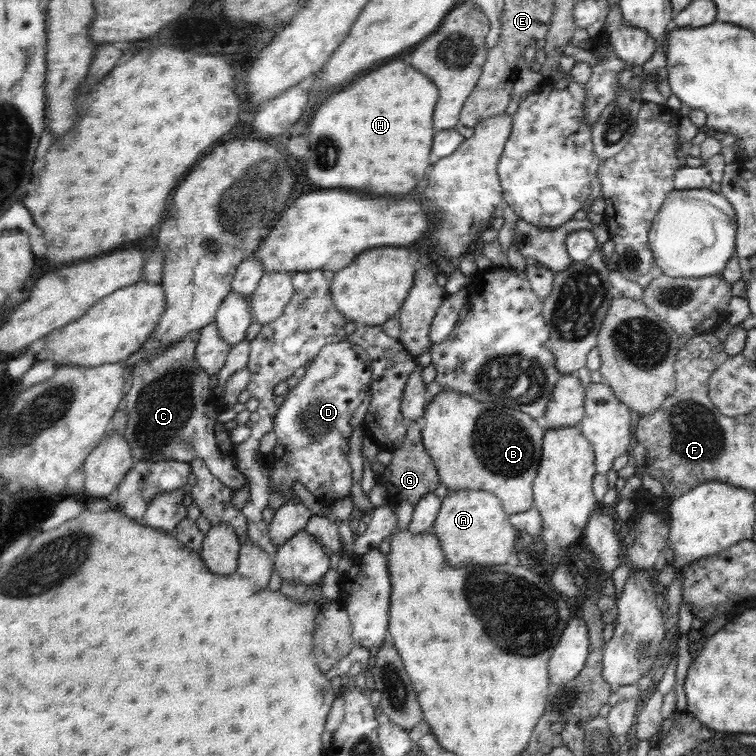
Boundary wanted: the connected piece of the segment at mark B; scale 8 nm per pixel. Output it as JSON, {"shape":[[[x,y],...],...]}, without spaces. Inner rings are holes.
{"shape":[[[443,390],[430,403],[424,419],[428,421],[423,432],[425,445],[449,490],[494,492],[508,514],[532,509],[532,485],[540,466],[544,430],[531,415]]]}

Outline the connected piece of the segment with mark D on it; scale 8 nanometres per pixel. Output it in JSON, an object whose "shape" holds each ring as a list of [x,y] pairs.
{"shape":[[[350,340],[326,345],[319,358],[309,367],[298,385],[289,391],[276,417],[275,431],[278,436],[294,436],[294,440],[288,440],[285,456],[273,464],[272,488],[274,492],[282,492],[285,503],[288,503],[298,498],[294,486],[301,482],[311,492],[310,497],[316,496],[320,502],[329,504],[353,494],[354,468],[350,462],[354,436],[352,418],[360,410],[364,398],[368,396],[368,390],[372,388],[374,361],[363,346]]]}

